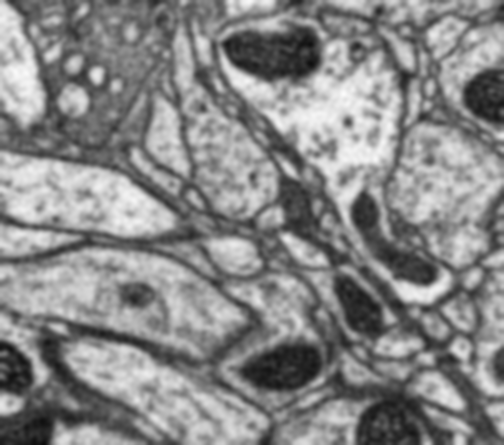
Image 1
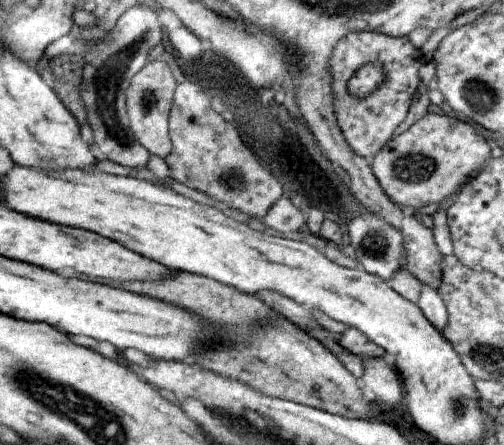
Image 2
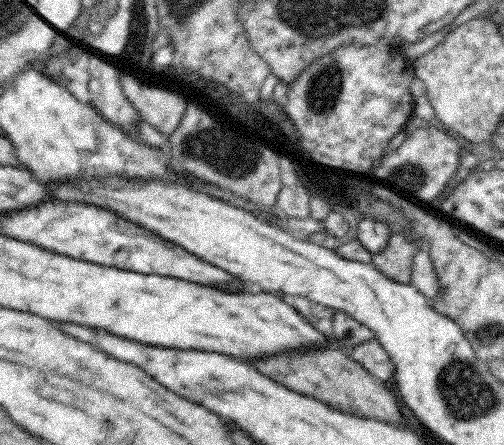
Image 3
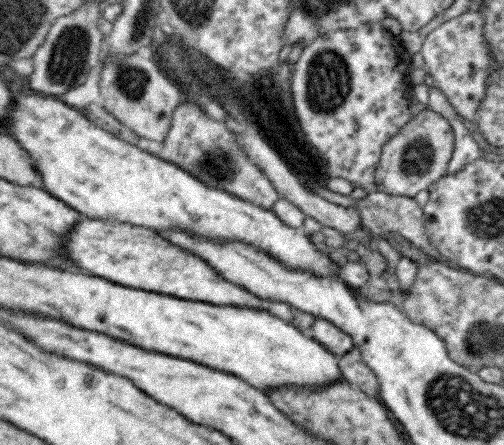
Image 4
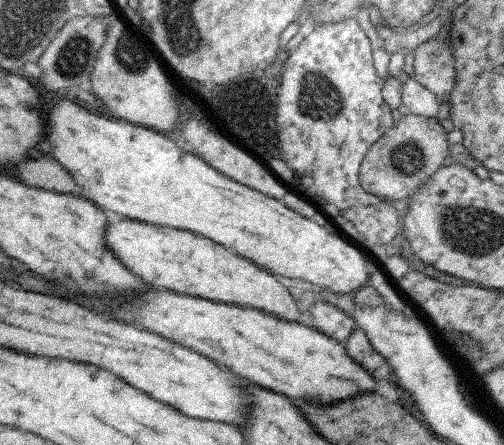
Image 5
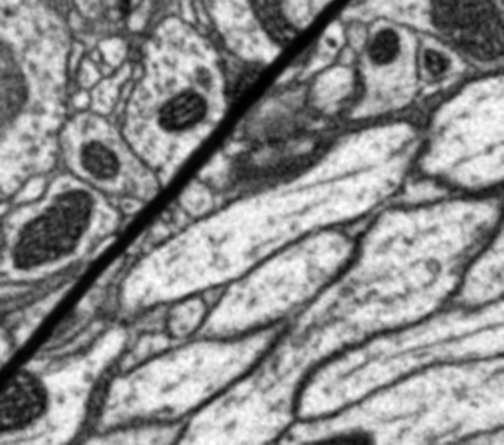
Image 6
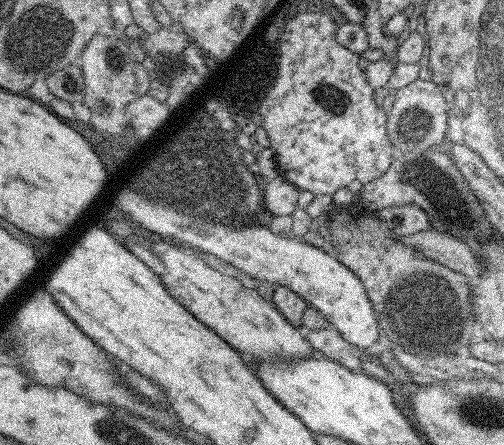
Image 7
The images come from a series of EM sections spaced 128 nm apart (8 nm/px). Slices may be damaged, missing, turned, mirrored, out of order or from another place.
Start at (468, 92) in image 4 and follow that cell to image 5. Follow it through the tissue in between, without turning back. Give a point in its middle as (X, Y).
(433, 66)

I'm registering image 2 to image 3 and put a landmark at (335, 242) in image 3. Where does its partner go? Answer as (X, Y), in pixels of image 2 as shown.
(330, 252)

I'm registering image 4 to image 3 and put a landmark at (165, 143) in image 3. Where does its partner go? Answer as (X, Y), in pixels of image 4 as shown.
(157, 159)

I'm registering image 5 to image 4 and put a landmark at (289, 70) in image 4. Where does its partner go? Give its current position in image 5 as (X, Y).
(278, 79)

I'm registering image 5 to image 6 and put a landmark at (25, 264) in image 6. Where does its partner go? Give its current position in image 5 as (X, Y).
(484, 258)

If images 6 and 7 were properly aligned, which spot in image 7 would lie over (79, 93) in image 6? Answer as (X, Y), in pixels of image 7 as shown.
(423, 68)

